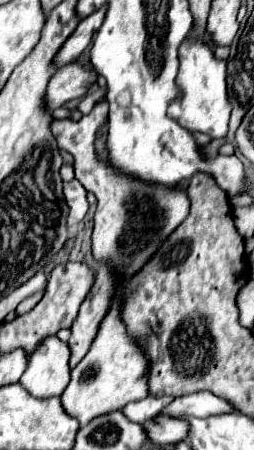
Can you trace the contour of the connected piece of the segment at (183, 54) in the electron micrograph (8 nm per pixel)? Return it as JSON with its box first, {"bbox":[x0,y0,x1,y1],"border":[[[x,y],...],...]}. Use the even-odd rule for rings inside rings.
{"bbox":[169,27,231,139],"border":[[[195,27],[179,47],[179,73],[175,81],[181,95],[169,103],[169,117],[173,117],[181,127],[189,131],[201,131],[211,139],[225,137],[231,113],[231,105],[227,101],[225,61],[217,59],[211,45],[207,45],[203,39],[193,39],[193,31]]]}

